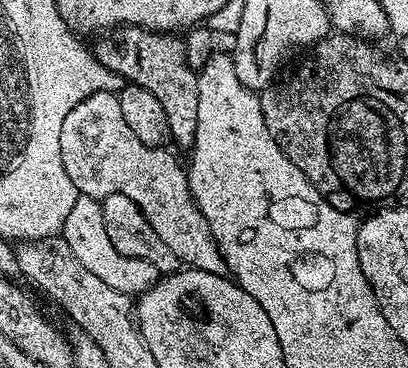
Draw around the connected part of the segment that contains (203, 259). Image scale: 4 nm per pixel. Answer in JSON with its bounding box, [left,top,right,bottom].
[62,91,226,275]

